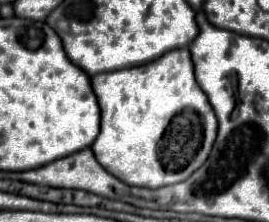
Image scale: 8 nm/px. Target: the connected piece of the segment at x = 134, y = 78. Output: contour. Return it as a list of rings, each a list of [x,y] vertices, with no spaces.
[[[189,49],[165,53],[165,57],[139,67],[93,75],[91,85],[101,107],[101,131],[91,149],[97,161],[117,179],[133,187],[159,189],[185,181],[207,161],[217,137],[217,119],[207,95],[195,79],[195,65]]]

